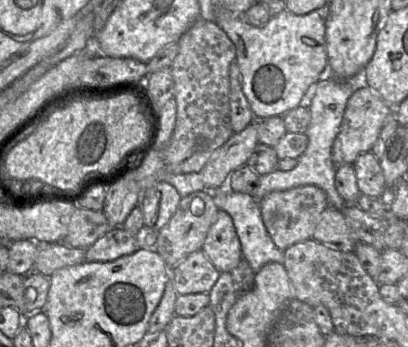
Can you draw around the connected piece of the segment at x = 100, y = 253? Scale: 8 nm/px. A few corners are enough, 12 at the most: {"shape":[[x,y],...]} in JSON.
{"shape":[[114,227],[86,249],[108,262],[140,249],[136,235]]}

